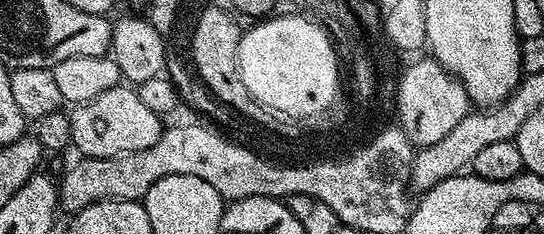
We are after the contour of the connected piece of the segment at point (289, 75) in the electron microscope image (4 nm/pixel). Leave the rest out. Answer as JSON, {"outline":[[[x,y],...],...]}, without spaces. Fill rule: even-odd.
{"outline":[[[279,16],[276,20],[267,18],[256,23],[256,28],[251,28],[248,32],[246,29],[239,37],[239,73],[249,94],[265,109],[272,113],[284,112],[287,118],[294,118],[305,110],[324,108],[329,93],[335,92],[335,74],[341,65],[337,49],[328,36],[327,29],[314,19],[303,16]]]}

